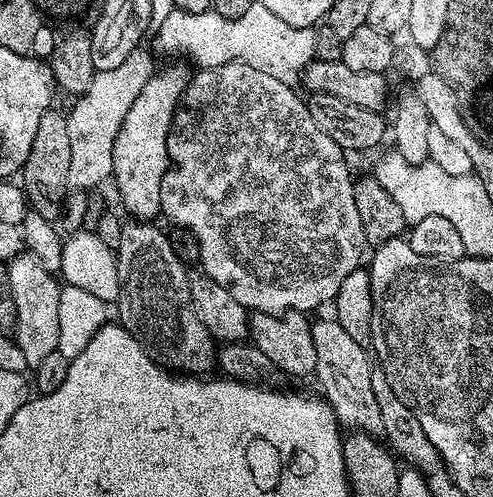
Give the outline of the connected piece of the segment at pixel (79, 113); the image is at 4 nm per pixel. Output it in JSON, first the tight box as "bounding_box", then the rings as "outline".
{"bounding_box":[68,48,156,188],"outline":[[[139,48],[128,52],[117,68],[108,68],[95,73],[83,94],[73,99],[74,107],[68,110],[68,141],[72,144],[72,160],[68,163],[68,180],[74,188],[90,188],[111,177],[114,172],[112,152],[120,124],[128,116],[128,108],[140,96],[140,88],[156,72],[155,55],[149,49]]]}

